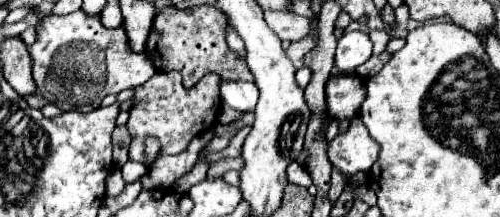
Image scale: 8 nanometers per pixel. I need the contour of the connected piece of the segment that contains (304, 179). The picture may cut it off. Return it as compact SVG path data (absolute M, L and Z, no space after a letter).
M293 161L287 168L287 180L288 183L293 183L301 187L310 187L312 185L312 179L308 173L306 167Z

